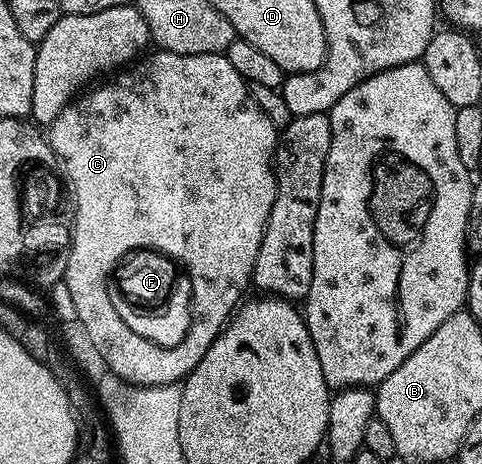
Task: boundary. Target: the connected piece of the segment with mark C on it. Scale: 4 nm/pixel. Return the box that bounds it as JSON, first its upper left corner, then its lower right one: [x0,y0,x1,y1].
[48,50,279,386]

